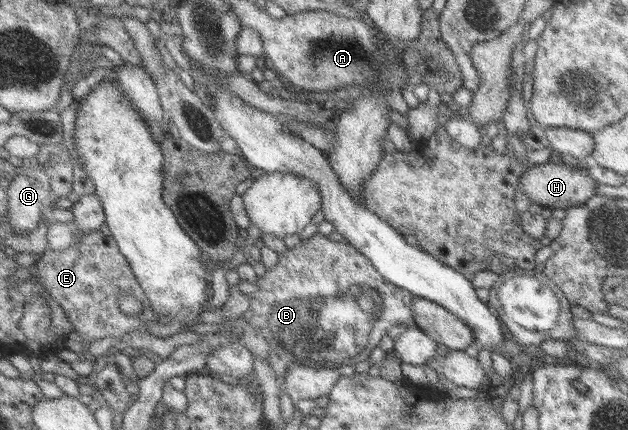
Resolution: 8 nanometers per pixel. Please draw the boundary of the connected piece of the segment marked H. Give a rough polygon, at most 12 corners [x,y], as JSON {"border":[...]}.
{"border":[[546,162],[518,188],[531,203],[561,210],[595,195],[585,169]]}

